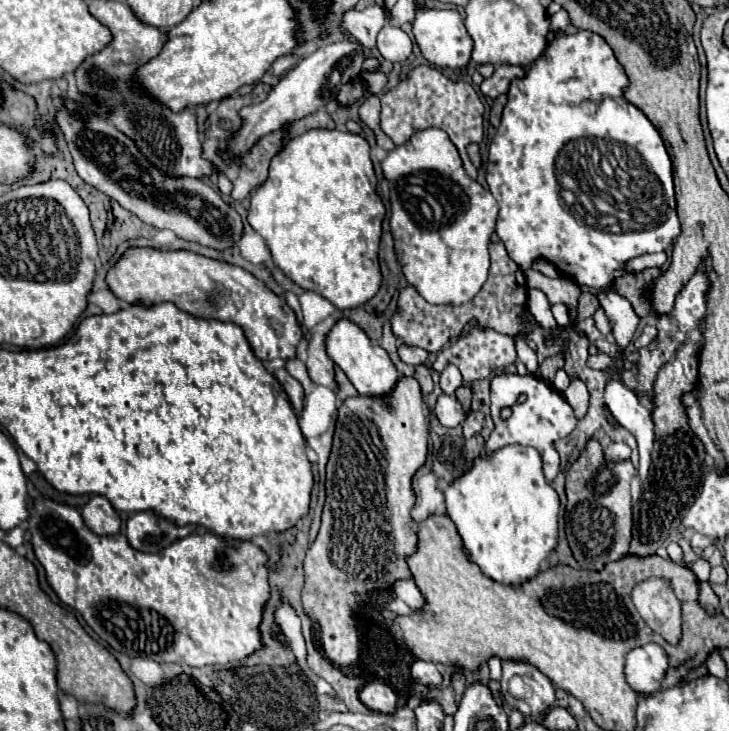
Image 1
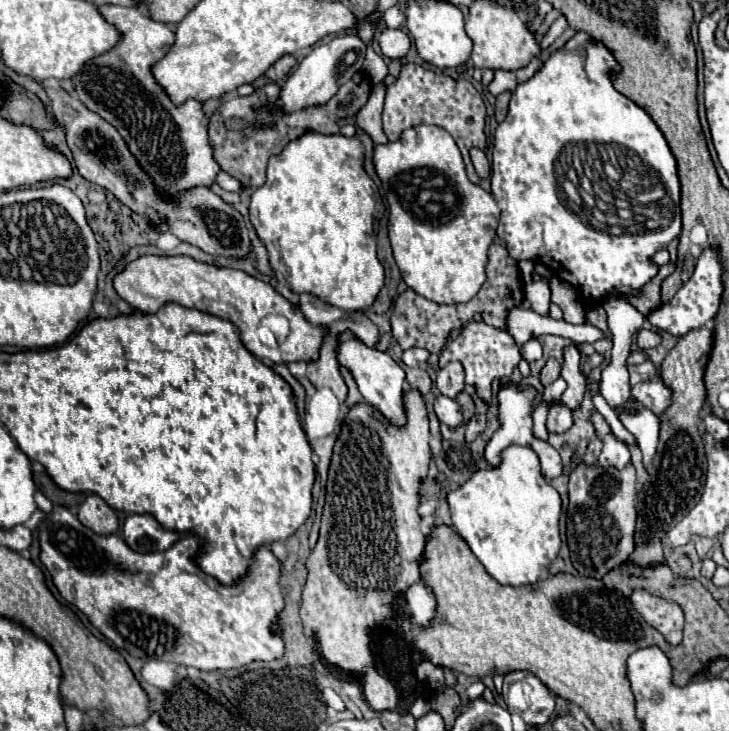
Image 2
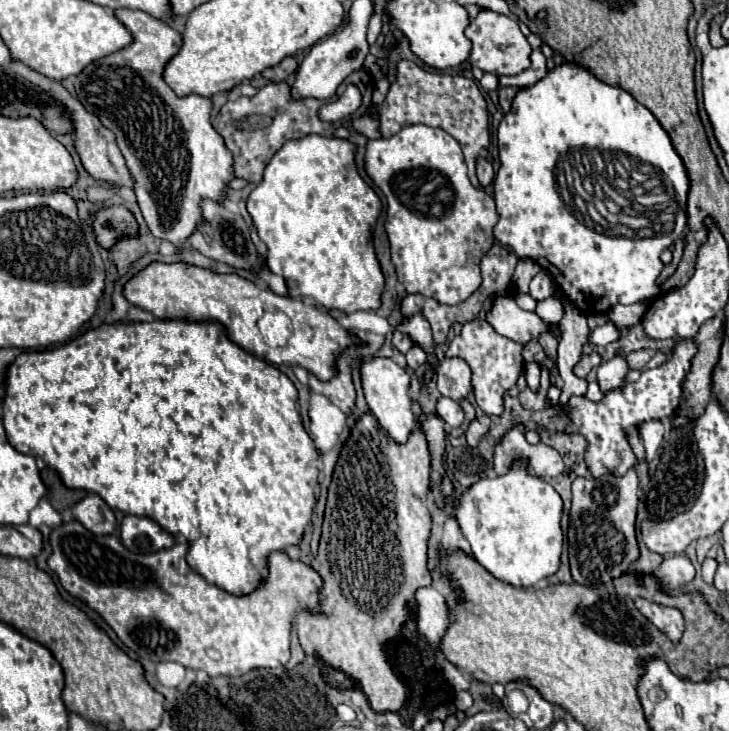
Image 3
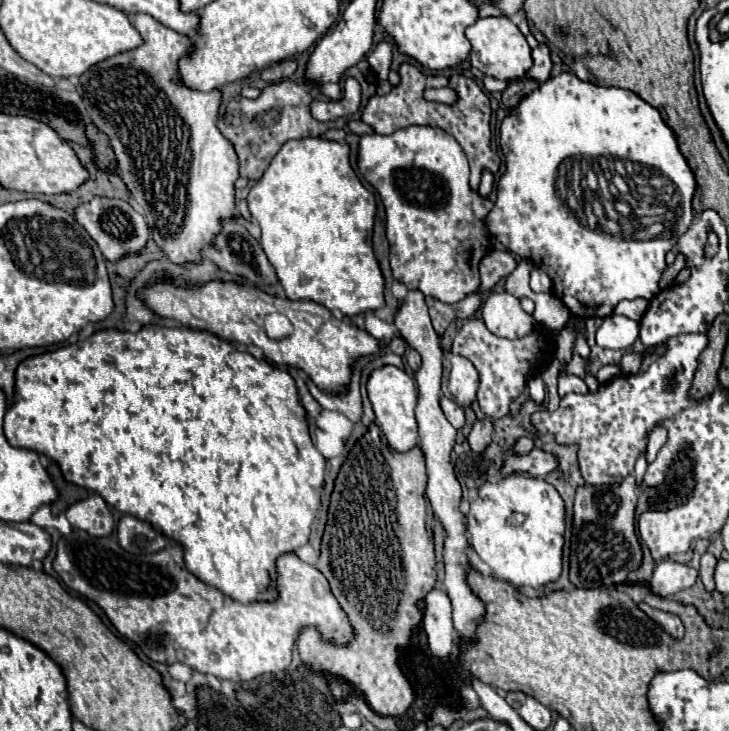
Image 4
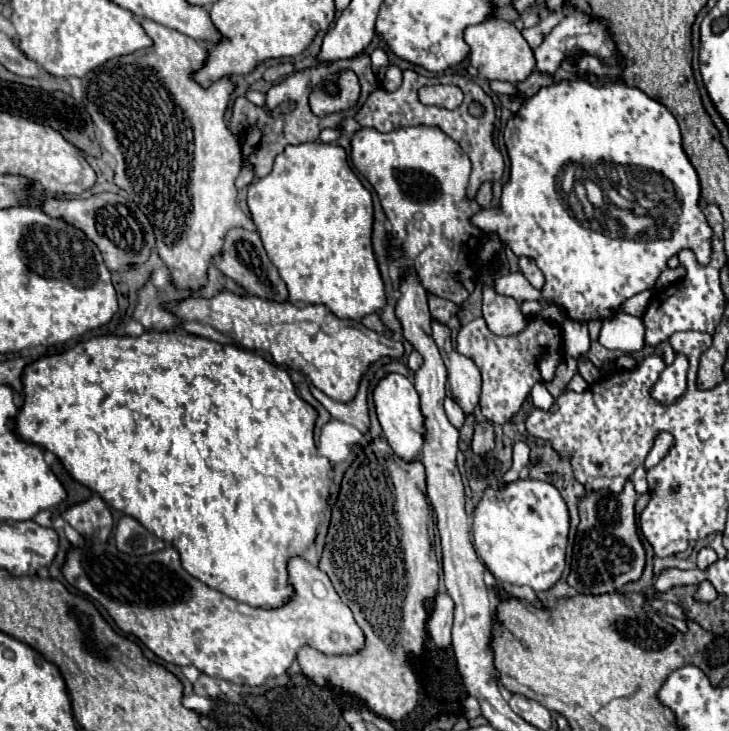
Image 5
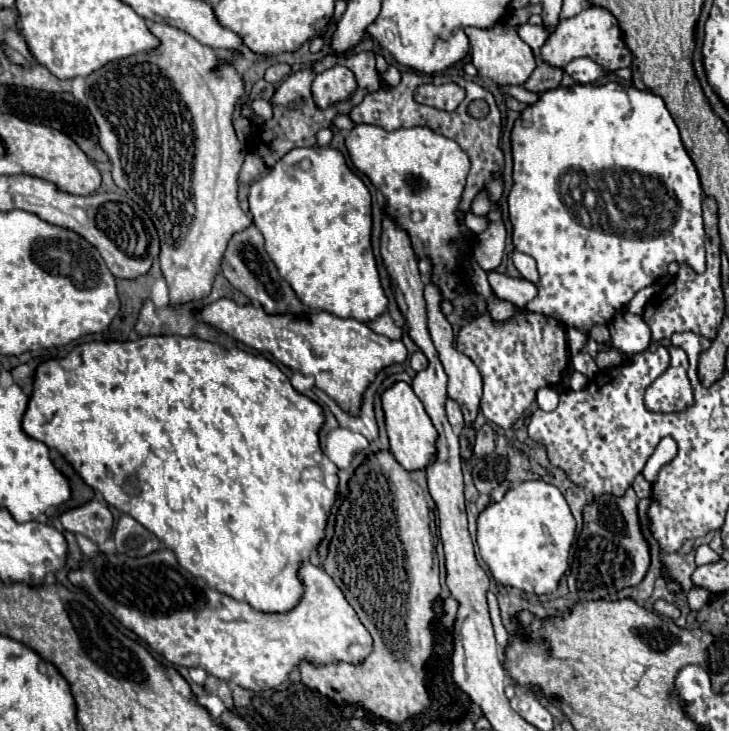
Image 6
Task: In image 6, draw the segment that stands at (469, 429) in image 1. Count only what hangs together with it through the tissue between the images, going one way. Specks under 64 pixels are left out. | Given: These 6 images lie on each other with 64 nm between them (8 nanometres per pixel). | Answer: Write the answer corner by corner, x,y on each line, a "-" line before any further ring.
484,424
480,430
476,430
474,454
476,454
476,458
484,458
492,452
494,452
494,430
490,424

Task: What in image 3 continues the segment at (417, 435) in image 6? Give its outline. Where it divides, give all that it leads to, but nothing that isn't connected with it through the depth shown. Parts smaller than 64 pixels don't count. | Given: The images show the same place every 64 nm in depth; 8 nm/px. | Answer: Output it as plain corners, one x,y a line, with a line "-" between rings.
374,358
370,362
364,362
362,366
362,386
364,386
364,396
366,402
380,422
382,430
396,442
396,444
406,444
408,436
416,428
416,418
414,418
414,400
410,398
410,374
400,368
396,362
390,358

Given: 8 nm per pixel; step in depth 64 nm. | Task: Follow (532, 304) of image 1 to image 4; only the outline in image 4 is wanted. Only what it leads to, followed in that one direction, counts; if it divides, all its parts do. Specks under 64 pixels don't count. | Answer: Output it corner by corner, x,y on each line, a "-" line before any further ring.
532,268
530,270
530,288
534,292
550,292
552,282
550,282
550,278
548,278
546,272
542,272
540,268

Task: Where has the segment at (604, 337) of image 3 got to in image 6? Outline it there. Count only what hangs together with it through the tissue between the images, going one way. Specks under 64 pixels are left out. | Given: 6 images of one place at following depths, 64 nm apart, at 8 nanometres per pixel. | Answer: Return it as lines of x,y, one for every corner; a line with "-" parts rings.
622,312
620,316
616,316
616,320
612,320
612,324
608,324
608,328
612,334
614,348
618,348
626,356
648,350
648,346
652,342
648,324
644,324
642,316
636,316
630,312

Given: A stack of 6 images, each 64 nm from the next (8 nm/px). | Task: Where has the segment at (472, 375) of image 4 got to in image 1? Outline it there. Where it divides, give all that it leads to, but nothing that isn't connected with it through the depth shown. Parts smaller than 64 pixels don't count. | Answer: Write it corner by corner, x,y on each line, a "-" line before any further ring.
448,364
440,374
440,388
444,390
444,394
454,396
456,388
460,388
460,386
462,386
462,374
460,374
458,366

